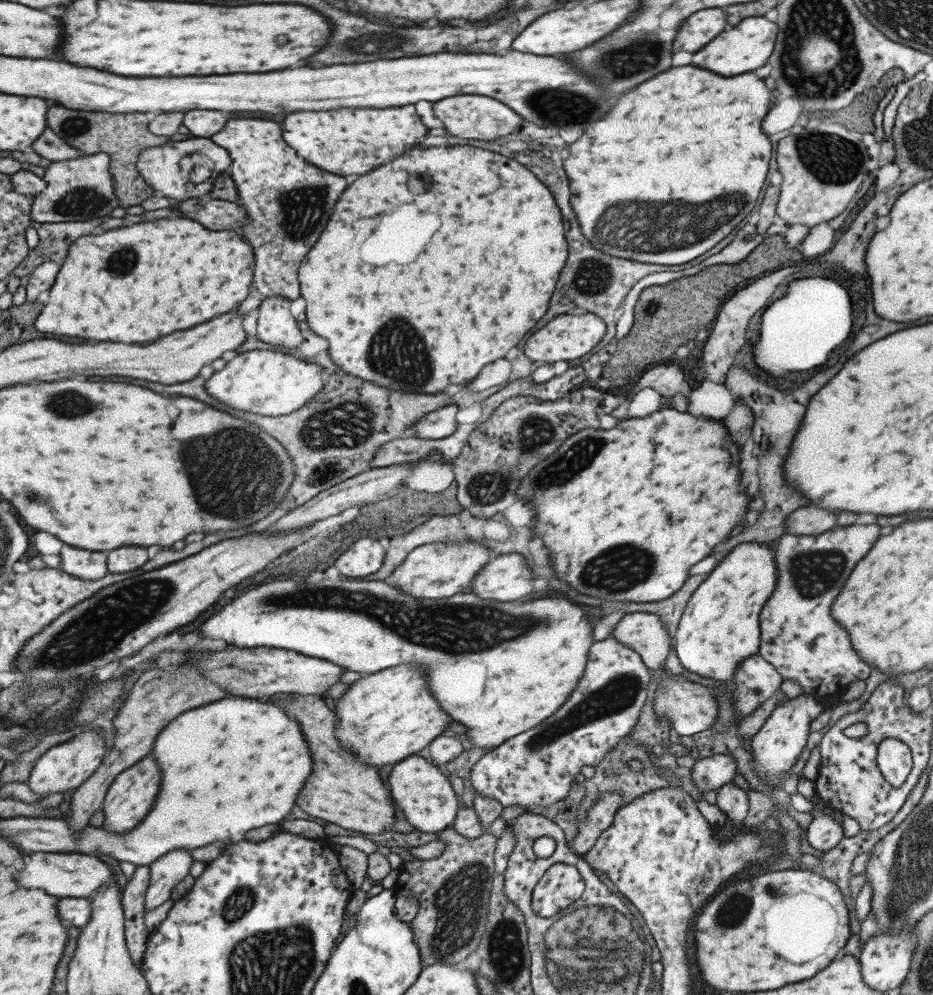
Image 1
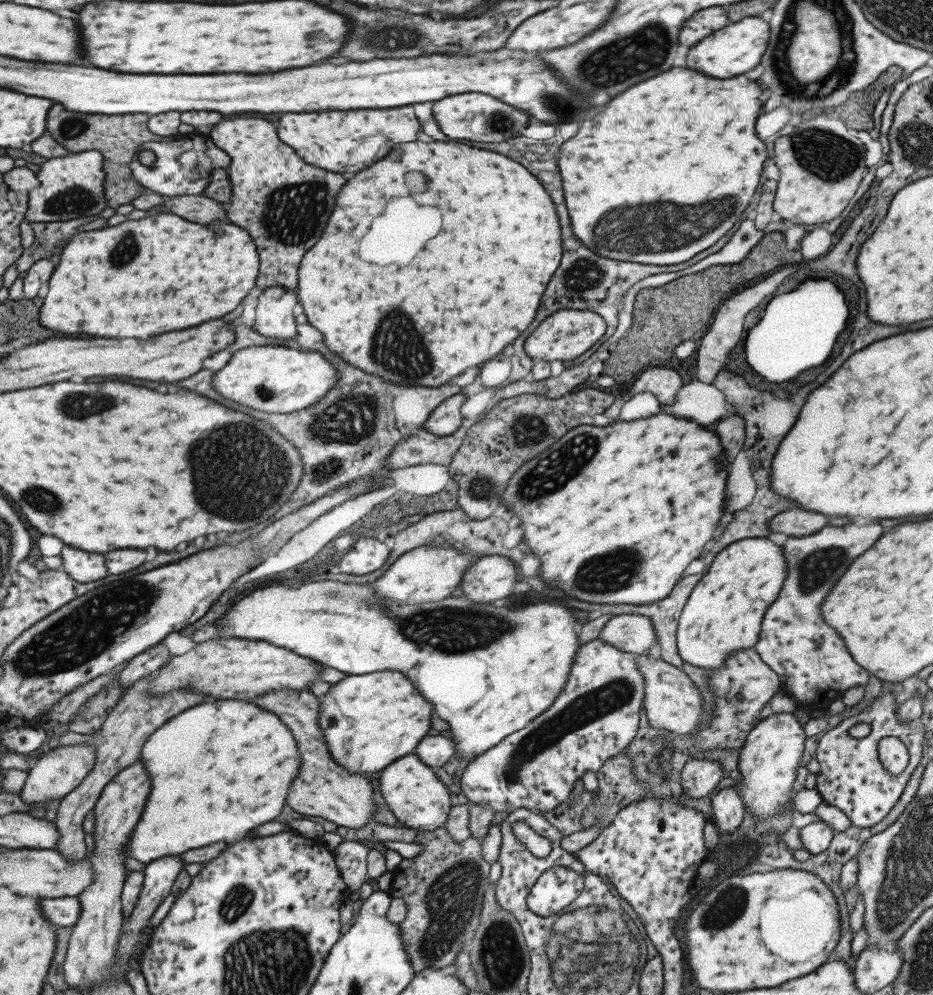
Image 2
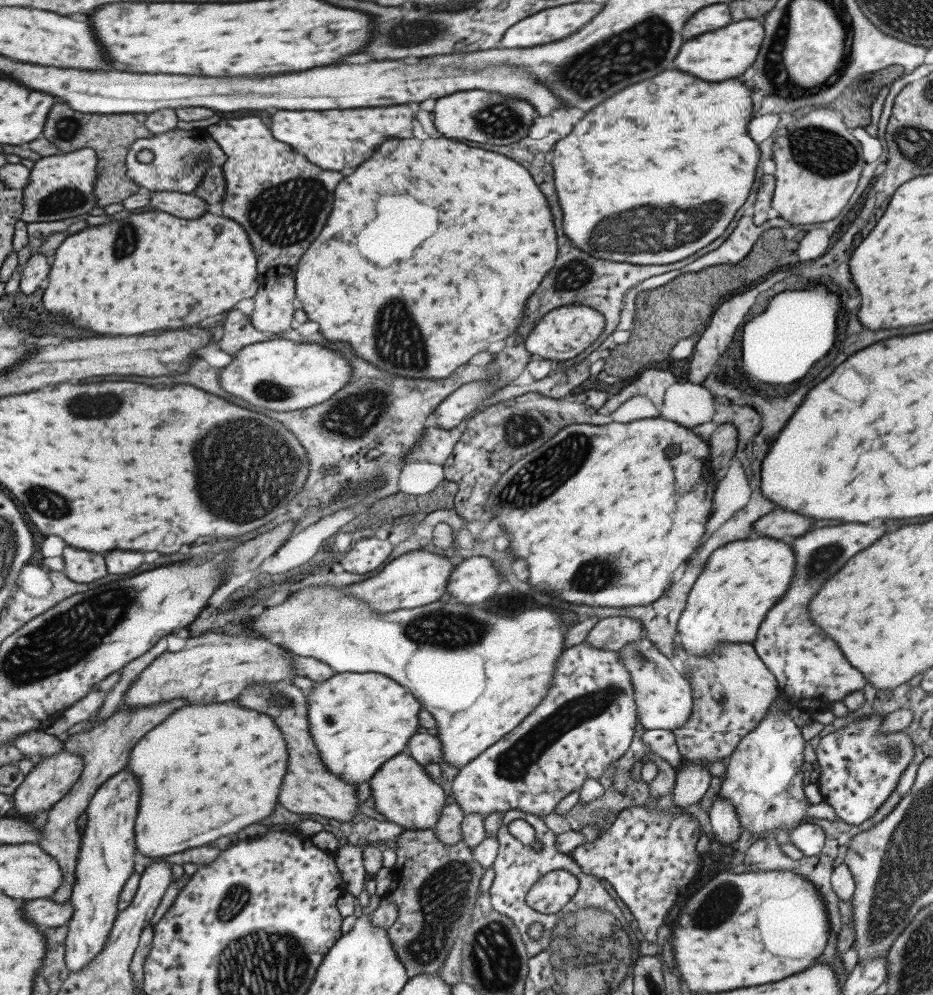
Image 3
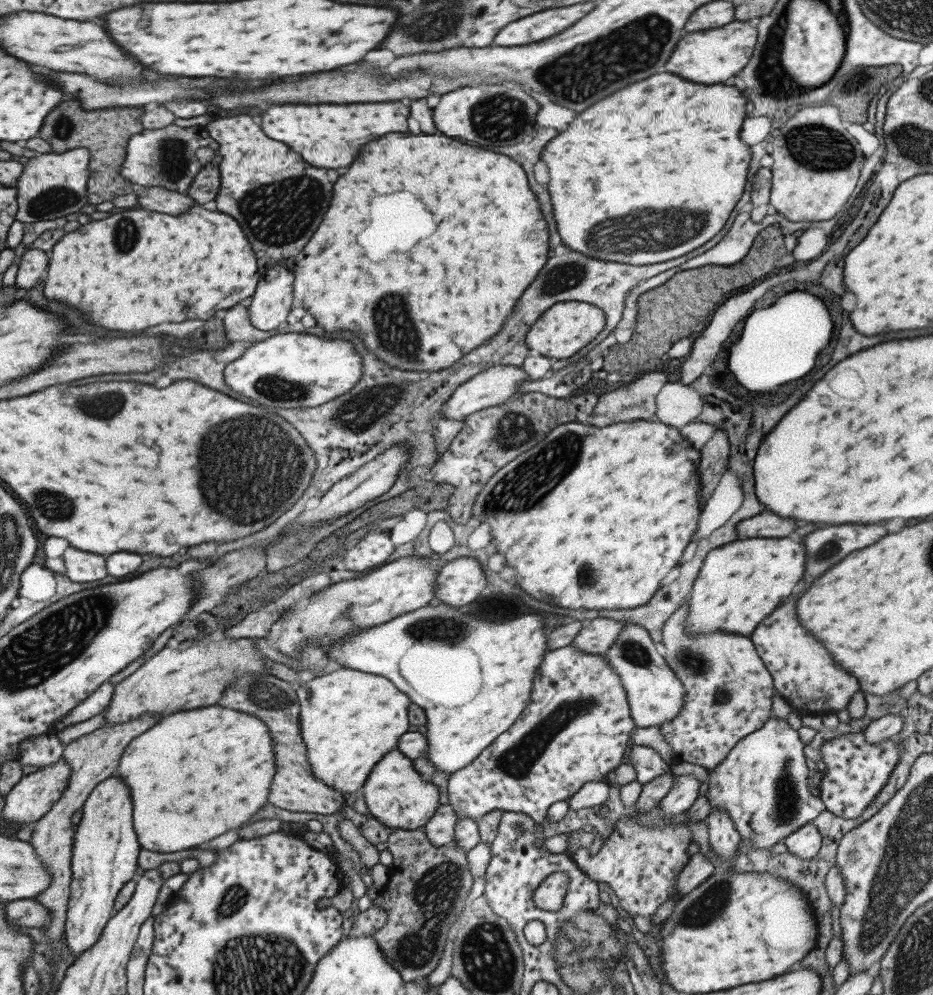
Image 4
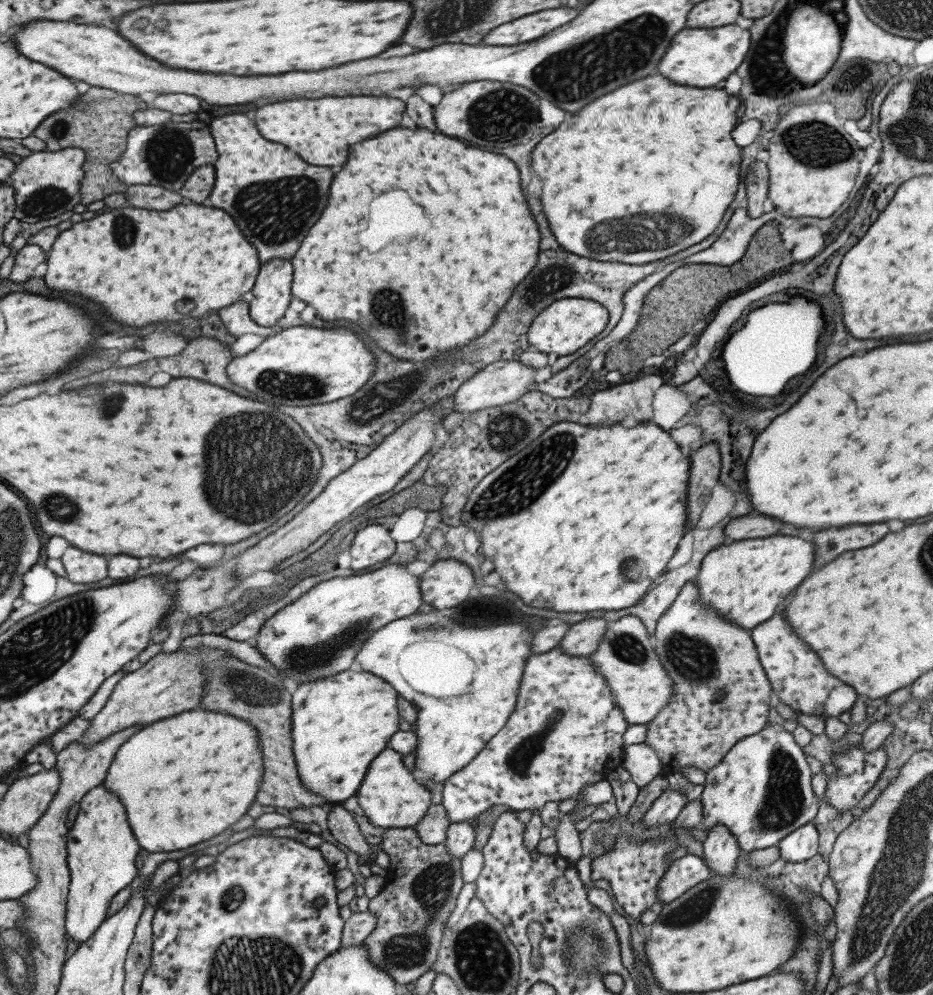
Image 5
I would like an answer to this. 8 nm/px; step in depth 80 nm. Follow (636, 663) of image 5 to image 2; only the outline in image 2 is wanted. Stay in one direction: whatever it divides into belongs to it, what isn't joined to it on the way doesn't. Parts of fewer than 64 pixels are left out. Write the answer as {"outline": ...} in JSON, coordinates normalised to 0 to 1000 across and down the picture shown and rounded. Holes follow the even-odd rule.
{"outline":[[[678,657],[683,674],[689,680],[689,714],[696,731],[701,734],[715,734],[719,738],[738,738],[749,731],[753,712],[751,702],[743,685],[727,671],[715,668],[711,662],[698,658]]]}

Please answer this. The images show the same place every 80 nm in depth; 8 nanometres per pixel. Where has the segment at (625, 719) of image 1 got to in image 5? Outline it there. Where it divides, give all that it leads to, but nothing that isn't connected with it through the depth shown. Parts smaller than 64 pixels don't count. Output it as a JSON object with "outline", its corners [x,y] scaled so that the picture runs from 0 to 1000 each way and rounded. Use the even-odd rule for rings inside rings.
{"outline":[[[597,651],[564,661],[558,687],[554,693],[552,714],[548,715],[539,732],[495,773],[474,786],[473,808],[482,827],[511,821],[527,810],[539,809],[550,815],[569,814],[571,817],[559,836],[559,847],[567,854],[579,845],[578,817],[585,806],[621,801],[630,788],[646,785],[663,769],[668,738],[672,724],[655,703],[655,694],[633,668],[629,659],[608,659]]]}

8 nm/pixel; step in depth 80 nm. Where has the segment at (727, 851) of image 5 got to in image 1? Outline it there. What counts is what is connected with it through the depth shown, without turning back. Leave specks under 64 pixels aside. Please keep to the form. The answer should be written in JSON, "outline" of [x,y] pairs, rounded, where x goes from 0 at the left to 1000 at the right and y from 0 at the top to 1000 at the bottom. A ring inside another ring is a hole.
{"outline":[[[785,784],[774,788],[767,795],[766,810],[778,820],[778,824],[783,828],[794,826],[803,812],[801,797]]]}

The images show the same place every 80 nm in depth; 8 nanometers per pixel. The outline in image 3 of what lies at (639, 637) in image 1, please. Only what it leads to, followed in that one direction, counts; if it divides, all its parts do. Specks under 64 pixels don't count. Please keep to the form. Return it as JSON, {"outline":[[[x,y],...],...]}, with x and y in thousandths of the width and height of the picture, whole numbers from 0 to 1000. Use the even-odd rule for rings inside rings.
{"outline":[[[657,619],[643,621],[632,634],[629,634],[626,645],[642,653],[662,654],[670,646],[682,644],[690,639],[688,627],[680,621]]]}

